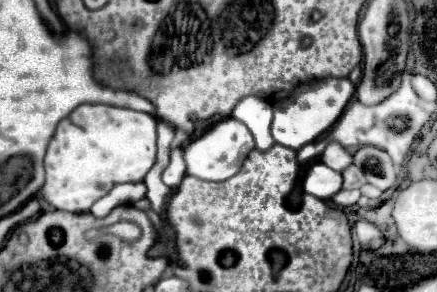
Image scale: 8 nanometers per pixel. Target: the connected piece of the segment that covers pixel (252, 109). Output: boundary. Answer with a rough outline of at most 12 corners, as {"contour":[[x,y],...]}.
{"contour":[[247,96],[231,116],[251,130],[256,149],[273,146],[273,108]]}

